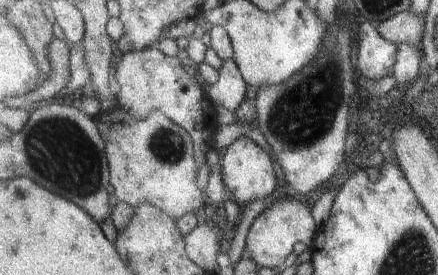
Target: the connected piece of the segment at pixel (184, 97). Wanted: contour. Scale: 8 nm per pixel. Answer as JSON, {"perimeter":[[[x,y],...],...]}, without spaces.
{"perimeter":[[[160,48],[120,54],[116,70],[121,89],[118,93],[120,104],[134,111],[137,117],[145,119],[155,110],[164,111],[174,122],[180,123],[194,139],[197,161],[200,166],[206,162],[208,152],[214,148],[214,138],[219,129],[219,112],[203,85],[184,70],[178,57],[168,56]]]}

